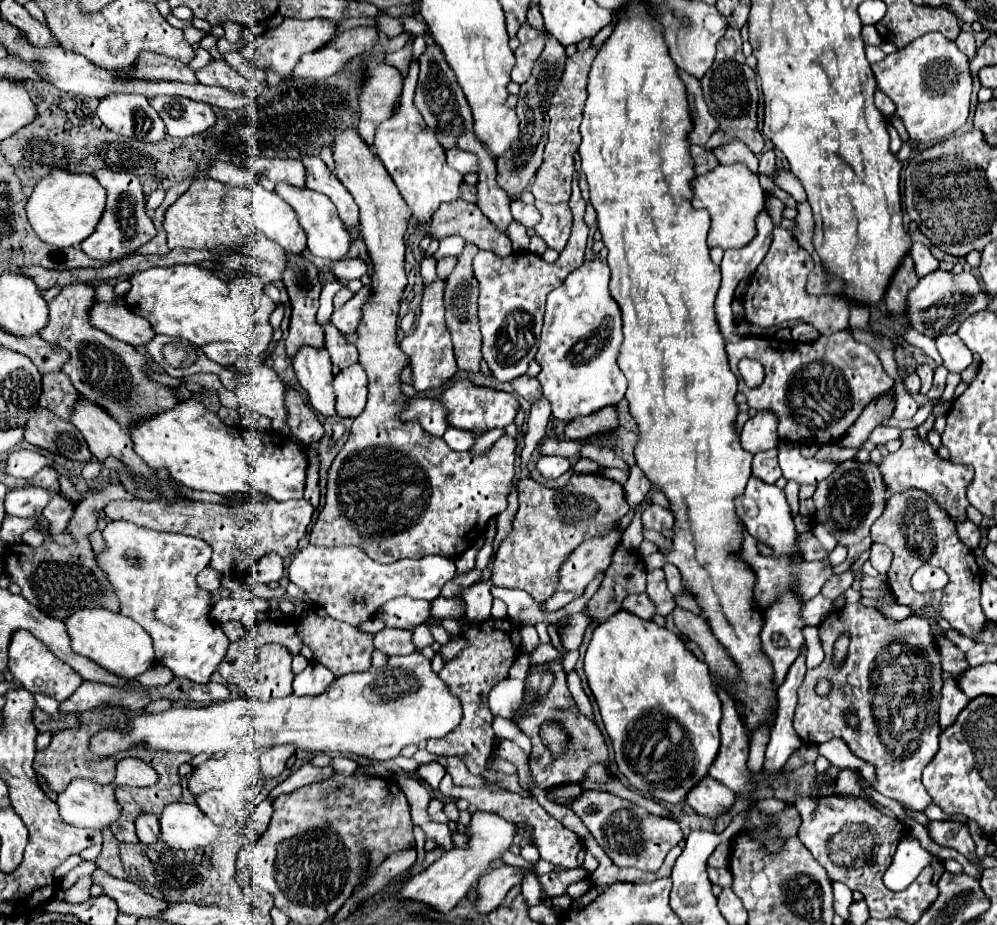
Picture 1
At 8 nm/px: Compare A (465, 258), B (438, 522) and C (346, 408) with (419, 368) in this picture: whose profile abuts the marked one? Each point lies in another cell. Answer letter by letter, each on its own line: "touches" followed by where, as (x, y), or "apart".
A: touches (447, 326)
B: touches (403, 353)
C: apart

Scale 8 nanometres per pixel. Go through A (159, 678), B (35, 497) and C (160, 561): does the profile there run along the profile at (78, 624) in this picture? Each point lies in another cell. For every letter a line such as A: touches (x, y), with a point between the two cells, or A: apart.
A: touches (145, 670)
B: apart
C: touches (145, 631)

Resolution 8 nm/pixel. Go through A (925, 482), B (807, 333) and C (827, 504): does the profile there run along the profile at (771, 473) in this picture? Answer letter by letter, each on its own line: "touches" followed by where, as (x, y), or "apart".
A: apart
B: apart
C: apart

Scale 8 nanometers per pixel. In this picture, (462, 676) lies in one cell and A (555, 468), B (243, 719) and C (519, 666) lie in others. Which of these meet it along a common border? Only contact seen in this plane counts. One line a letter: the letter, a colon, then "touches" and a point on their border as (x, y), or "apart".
A: apart
B: touches (459, 703)
C: touches (512, 663)

